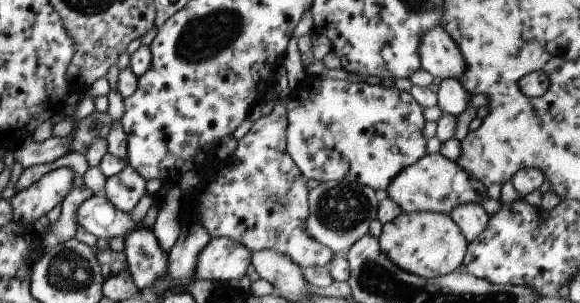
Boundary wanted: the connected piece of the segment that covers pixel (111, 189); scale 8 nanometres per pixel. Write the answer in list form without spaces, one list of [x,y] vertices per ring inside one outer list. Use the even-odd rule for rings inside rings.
[[[127,165],[121,172],[107,178],[103,195],[121,211],[130,213],[146,194],[147,180]]]

